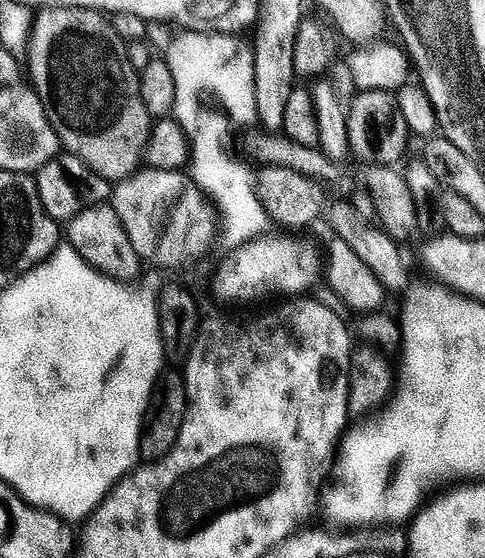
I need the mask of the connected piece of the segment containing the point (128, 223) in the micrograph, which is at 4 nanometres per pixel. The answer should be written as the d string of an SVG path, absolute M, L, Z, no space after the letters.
M148 167L139 170L134 176L113 188L113 199L110 200L110 206L116 213L117 219L124 229L132 249L136 251L139 260L155 260L158 256L158 228L156 229L156 219L165 211L167 207L174 206L188 186L191 186L191 178L185 172L177 171L158 171Z

